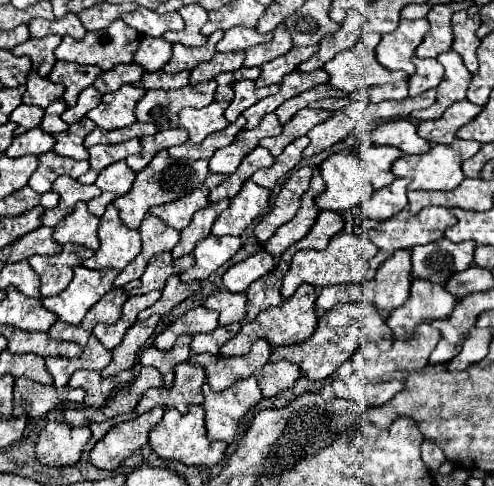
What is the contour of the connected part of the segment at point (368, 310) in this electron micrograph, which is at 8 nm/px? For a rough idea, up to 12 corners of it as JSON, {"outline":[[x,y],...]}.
{"outline":[[370,302],[328,310],[302,344],[270,360],[330,378],[366,342],[394,340]]}

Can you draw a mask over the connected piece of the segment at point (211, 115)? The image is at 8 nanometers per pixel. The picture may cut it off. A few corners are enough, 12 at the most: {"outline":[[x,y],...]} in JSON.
{"outline":[[230,102],[208,108],[184,108],[178,126],[200,144],[208,134],[224,130]]}

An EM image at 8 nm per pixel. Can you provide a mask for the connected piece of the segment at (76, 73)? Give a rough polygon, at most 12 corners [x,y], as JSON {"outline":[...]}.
{"outline":[[56,62],[52,82],[66,86],[64,100],[74,106],[78,94],[102,70],[72,62]]}

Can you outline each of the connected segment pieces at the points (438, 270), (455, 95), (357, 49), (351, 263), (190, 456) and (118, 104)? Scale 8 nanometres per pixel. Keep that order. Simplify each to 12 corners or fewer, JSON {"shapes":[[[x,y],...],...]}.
{"shapes":[[[476,242],[412,248],[412,278],[446,284],[474,264]],[[454,50],[440,54],[444,66],[436,104],[414,110],[416,120],[436,120],[466,98],[472,74]],[[362,34],[324,64],[332,88],[354,92],[408,78],[376,60],[380,34]],[[340,232],[326,250],[300,250],[282,280],[324,288],[370,280],[378,248]],[[204,406],[166,408],[150,430],[164,460],[214,466],[226,444],[208,440]],[[124,84],[86,114],[102,130],[136,122],[144,88]]]}

